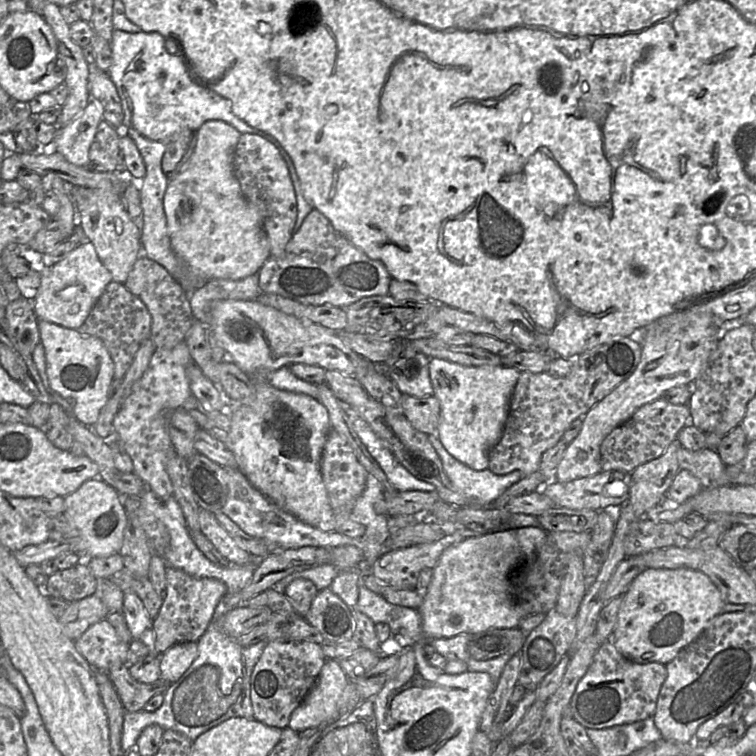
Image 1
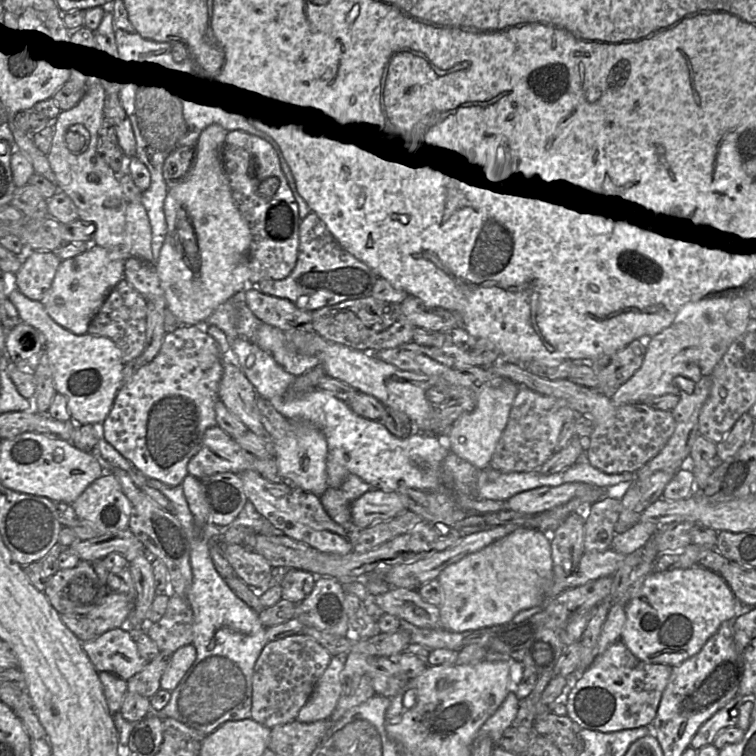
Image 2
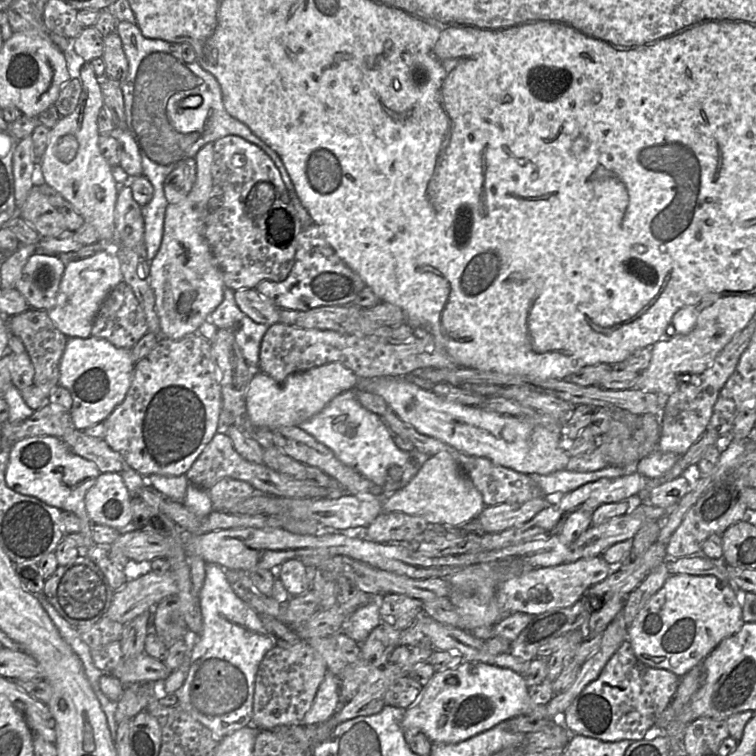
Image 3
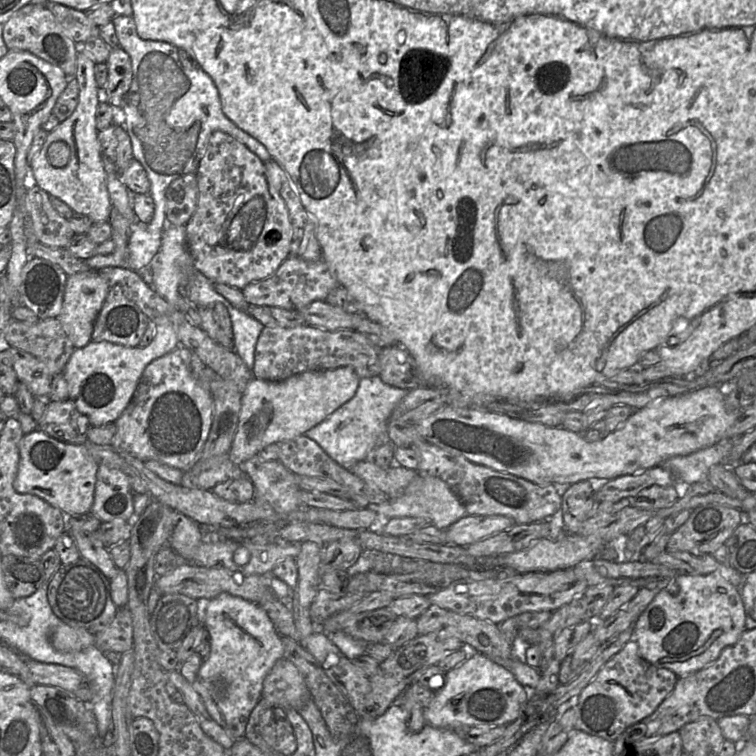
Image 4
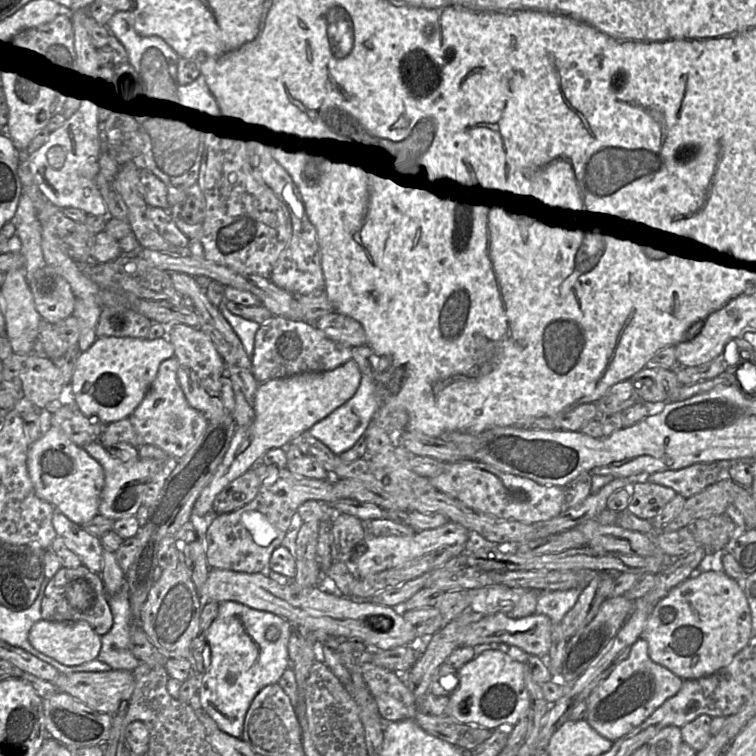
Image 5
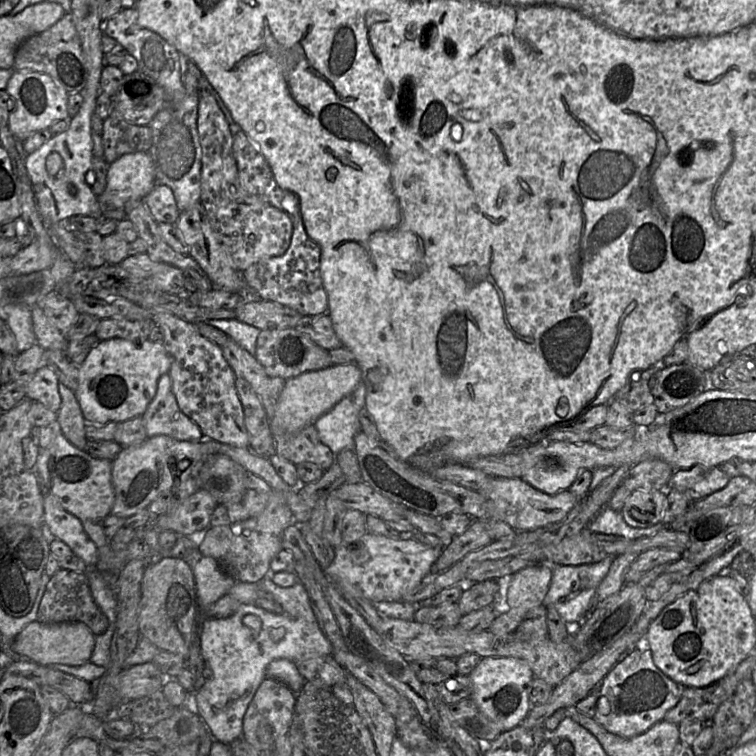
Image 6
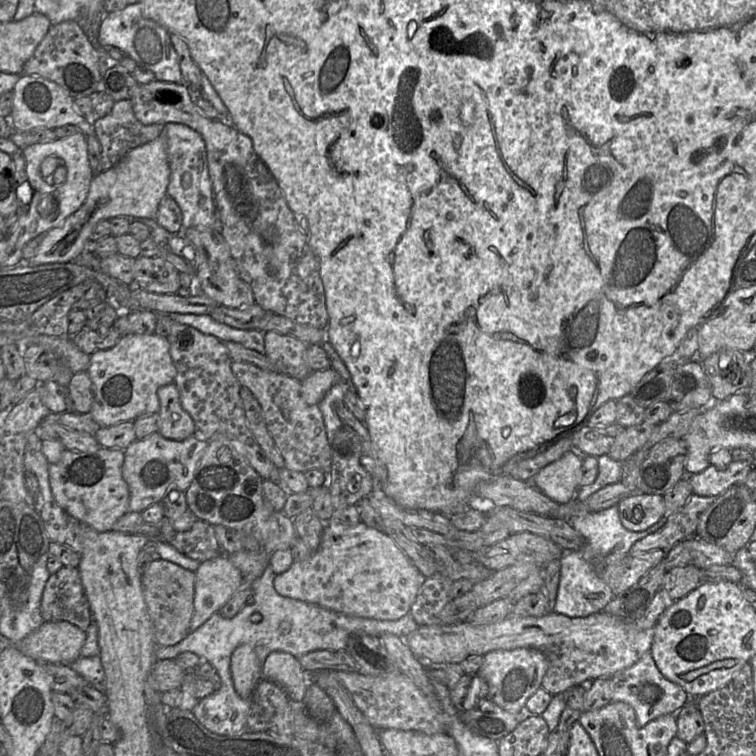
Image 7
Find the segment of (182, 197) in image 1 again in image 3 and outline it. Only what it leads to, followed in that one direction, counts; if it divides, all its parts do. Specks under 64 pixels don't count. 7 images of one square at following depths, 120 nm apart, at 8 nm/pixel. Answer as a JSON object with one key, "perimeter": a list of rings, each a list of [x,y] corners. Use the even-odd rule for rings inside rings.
{"perimeter":[[[214,142],[207,143],[196,154],[196,180],[186,198],[176,204],[168,203],[162,242],[150,262],[160,336],[165,338],[180,339],[196,332],[223,300],[226,286],[204,234],[204,217],[213,186],[213,148]]]}

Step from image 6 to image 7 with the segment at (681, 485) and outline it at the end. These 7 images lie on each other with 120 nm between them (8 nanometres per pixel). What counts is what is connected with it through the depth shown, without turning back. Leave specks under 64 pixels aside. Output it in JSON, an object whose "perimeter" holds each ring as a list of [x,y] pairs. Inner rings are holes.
{"perimeter":[[[732,461],[725,468],[710,465],[704,471],[686,475],[694,494],[718,497],[735,485],[743,485],[743,481],[754,467],[746,461]]]}

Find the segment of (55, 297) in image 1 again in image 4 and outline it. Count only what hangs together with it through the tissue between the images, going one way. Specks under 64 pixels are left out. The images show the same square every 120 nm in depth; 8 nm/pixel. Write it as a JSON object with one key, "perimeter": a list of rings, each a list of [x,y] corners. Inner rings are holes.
{"perimeter":[[[94,271],[68,276],[62,310],[57,318],[75,348],[92,341],[94,323],[109,290],[107,281]]]}

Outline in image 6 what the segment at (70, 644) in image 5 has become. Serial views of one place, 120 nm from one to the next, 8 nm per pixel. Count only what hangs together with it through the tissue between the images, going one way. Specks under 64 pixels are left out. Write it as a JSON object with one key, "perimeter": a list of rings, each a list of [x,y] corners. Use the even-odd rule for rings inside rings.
{"perimeter":[[[37,620],[29,623],[11,642],[10,650],[22,657],[41,665],[65,664],[80,666],[90,662],[95,646],[95,635],[82,622],[61,622],[45,624]]]}

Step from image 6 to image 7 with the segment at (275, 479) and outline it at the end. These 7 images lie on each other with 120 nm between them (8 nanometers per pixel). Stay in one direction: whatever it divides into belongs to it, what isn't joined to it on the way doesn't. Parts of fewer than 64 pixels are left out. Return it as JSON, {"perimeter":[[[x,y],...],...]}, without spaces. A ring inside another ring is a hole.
{"perimeter":[[[155,432],[143,439],[136,439],[124,449],[122,476],[129,488],[129,511],[142,512],[160,502],[170,491],[185,492],[193,481],[196,468],[208,442],[192,435],[185,440],[167,439]]]}

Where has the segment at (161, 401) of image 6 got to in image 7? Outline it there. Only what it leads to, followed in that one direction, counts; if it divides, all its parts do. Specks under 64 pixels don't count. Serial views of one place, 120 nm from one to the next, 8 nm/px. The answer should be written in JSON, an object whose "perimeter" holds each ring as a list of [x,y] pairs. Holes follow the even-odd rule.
{"perimeter":[[[175,383],[161,386],[157,395],[160,402],[157,413],[158,433],[176,441],[185,440],[194,435],[196,425],[189,413],[183,409]]]}

